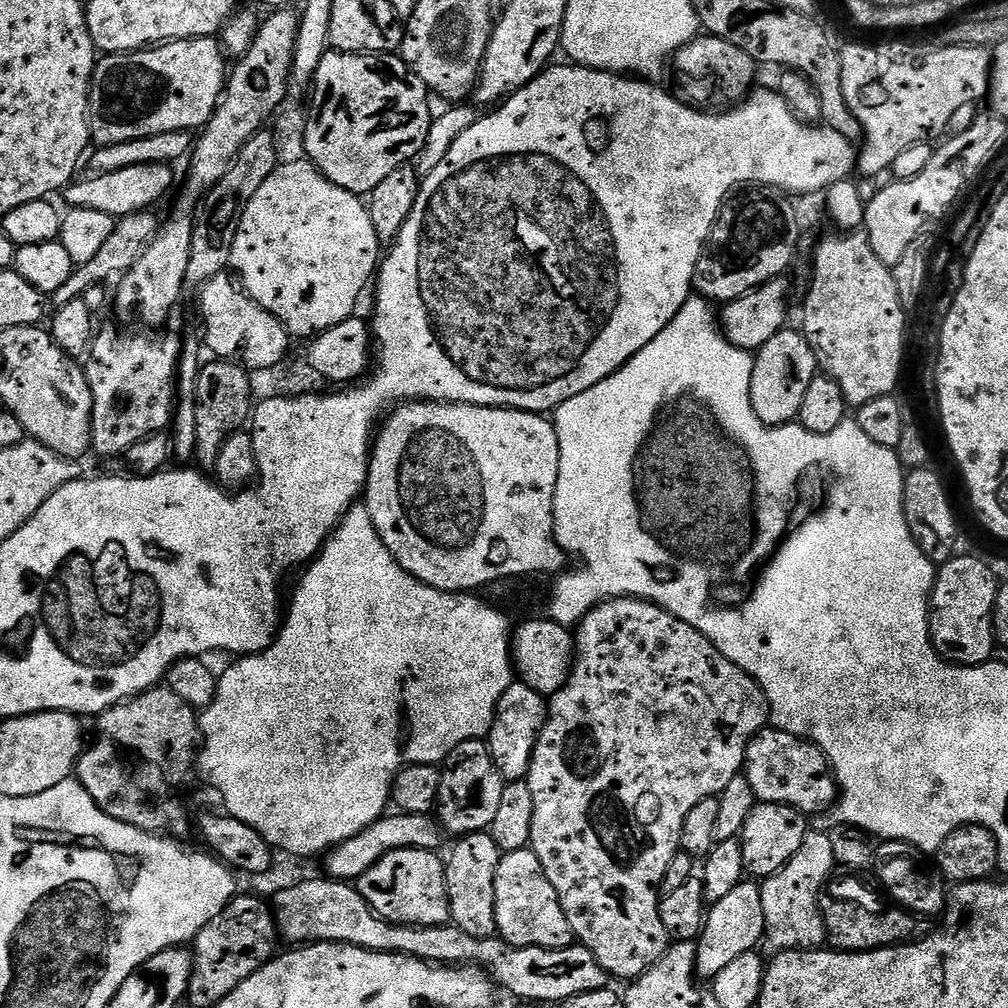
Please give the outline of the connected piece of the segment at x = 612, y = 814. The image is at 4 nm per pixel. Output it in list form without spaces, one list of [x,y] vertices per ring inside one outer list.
[[[633,596],[603,600],[575,625],[574,641],[576,655],[572,657],[572,672],[568,675],[566,686],[562,686],[562,690],[555,692],[548,700],[548,720],[540,732],[526,777],[530,795],[534,797],[534,826],[530,830],[530,847],[534,854],[538,854],[538,862],[542,862],[546,878],[550,878],[550,886],[558,890],[558,902],[562,902],[562,910],[570,922],[573,937],[592,951],[609,977],[616,979],[617,976],[623,982],[631,982],[654,967],[670,947],[668,931],[666,926],[662,926],[660,902],[666,870],[677,852],[681,851],[682,822],[686,822],[686,814],[690,814],[698,802],[711,796],[719,797],[727,784],[741,775],[750,742],[769,727],[768,699],[760,689],[759,682],[748,672],[734,666],[734,662],[730,662],[730,658],[726,658],[726,654],[722,654],[722,650],[718,650],[710,638],[648,600],[636,600]]]

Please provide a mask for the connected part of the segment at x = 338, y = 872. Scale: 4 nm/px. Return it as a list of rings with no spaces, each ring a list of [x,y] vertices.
[[[400,812],[396,816],[392,815],[381,816],[378,822],[370,825],[362,834],[354,834],[354,838],[342,842],[337,848],[331,848],[322,860],[325,870],[328,871],[325,873],[334,880],[356,882],[362,874],[366,874],[366,870],[370,870],[370,866],[374,866],[394,850],[413,848],[436,852],[443,846],[444,840],[446,841],[446,833],[435,815],[422,812]]]

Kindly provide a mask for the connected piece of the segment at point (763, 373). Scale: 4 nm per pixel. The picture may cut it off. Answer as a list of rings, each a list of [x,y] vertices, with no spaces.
[[[785,330],[774,334],[774,338],[770,338],[770,342],[766,342],[766,346],[755,353],[752,361],[750,402],[754,406],[754,414],[758,414],[758,418],[762,418],[762,422],[769,428],[793,423],[802,410],[802,398],[817,374],[814,350],[810,350],[803,331]]]

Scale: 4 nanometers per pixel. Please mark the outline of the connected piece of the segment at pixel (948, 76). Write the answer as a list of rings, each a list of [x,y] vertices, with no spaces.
[[[935,43],[932,44],[848,44],[840,48],[840,61],[842,62],[842,94],[846,98],[846,106],[850,106],[850,110],[854,114],[854,118],[858,118],[859,124],[863,128],[864,138],[861,148],[857,155],[857,171],[859,175],[876,178],[891,169],[891,166],[902,154],[902,152],[910,149],[916,144],[923,144],[935,141],[944,130],[944,127],[971,102],[972,99],[980,100],[989,95],[990,85],[992,82],[992,57],[993,53],[987,47],[976,47],[974,45],[954,45],[941,47]]]

